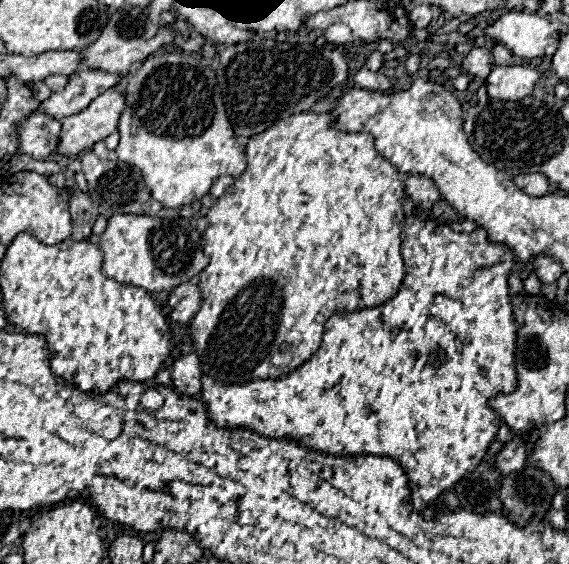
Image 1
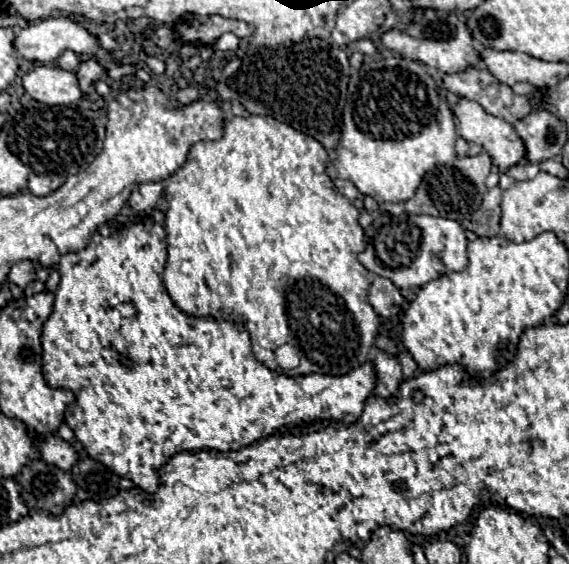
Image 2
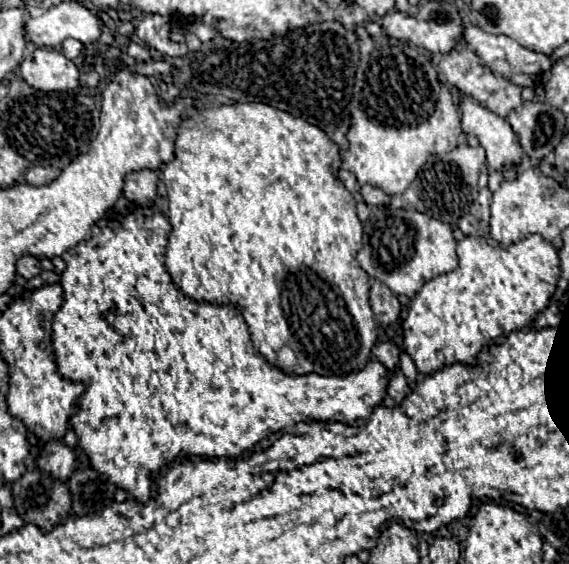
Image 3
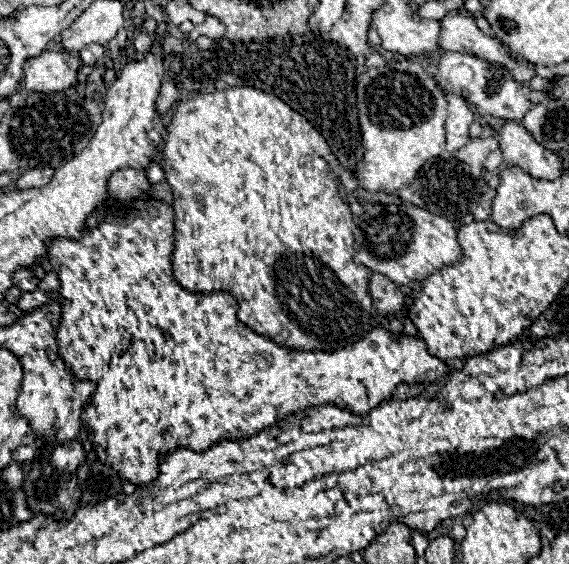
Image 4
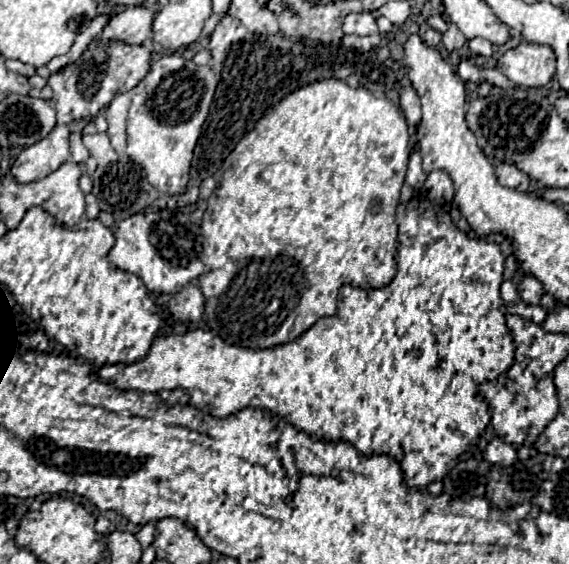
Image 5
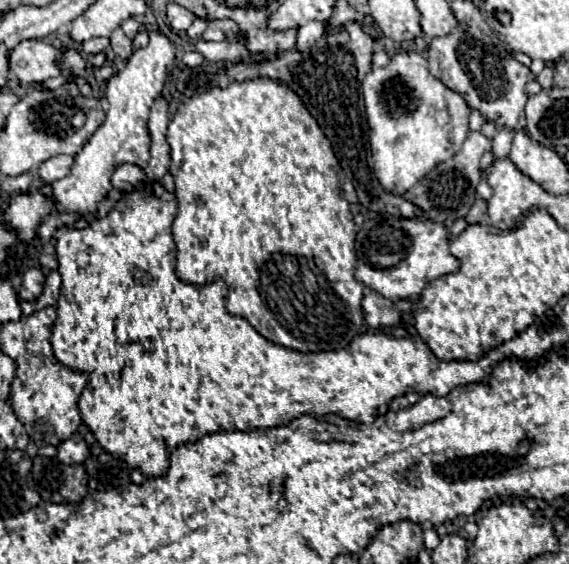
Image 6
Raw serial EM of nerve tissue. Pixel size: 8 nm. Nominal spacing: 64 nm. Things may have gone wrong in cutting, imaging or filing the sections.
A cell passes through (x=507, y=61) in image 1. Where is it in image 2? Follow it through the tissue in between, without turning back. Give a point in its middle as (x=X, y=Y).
(x=69, y=62)

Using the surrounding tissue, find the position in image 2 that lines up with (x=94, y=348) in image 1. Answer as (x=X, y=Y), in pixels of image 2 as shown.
(x=476, y=340)

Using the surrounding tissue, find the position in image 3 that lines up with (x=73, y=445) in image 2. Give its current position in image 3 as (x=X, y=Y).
(x=71, y=453)

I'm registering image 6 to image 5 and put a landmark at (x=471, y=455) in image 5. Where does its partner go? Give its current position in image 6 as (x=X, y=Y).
(x=97, y=451)

